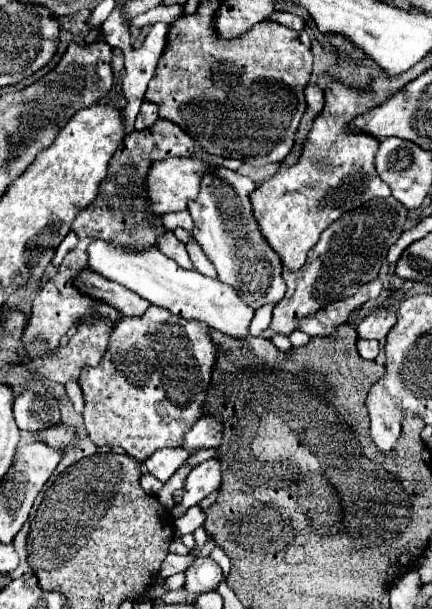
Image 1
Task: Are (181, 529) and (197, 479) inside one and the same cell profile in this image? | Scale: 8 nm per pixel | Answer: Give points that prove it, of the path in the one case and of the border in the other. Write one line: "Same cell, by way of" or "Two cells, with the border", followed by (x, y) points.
Two cells, with the border (174, 519), (181, 517), (182, 515), (184, 515), (184, 513), (187, 513), (187, 510), (190, 510), (190, 507), (197, 506)

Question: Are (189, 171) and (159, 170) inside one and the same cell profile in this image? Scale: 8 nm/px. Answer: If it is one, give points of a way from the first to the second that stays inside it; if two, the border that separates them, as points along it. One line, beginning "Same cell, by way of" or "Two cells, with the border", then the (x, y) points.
Same cell, by way of (165, 167)

